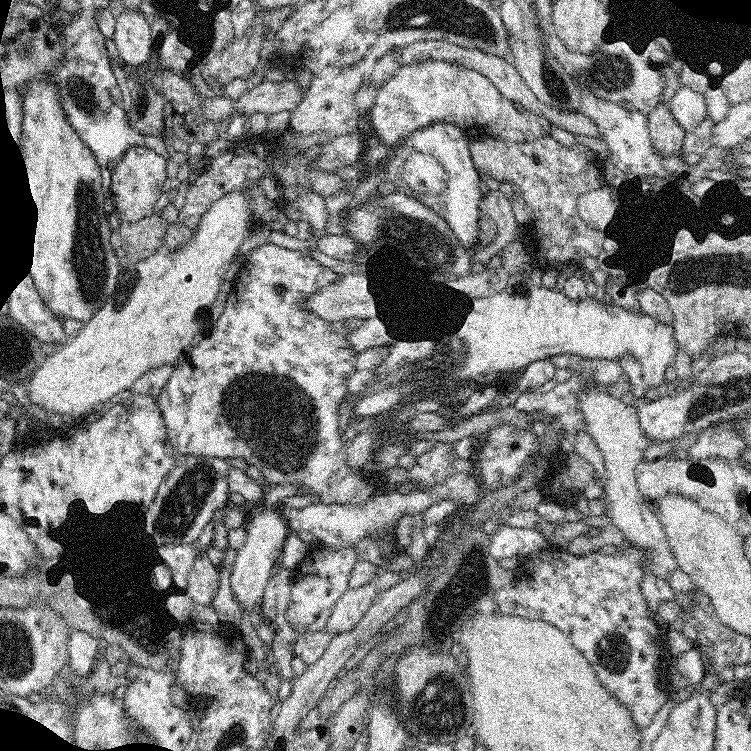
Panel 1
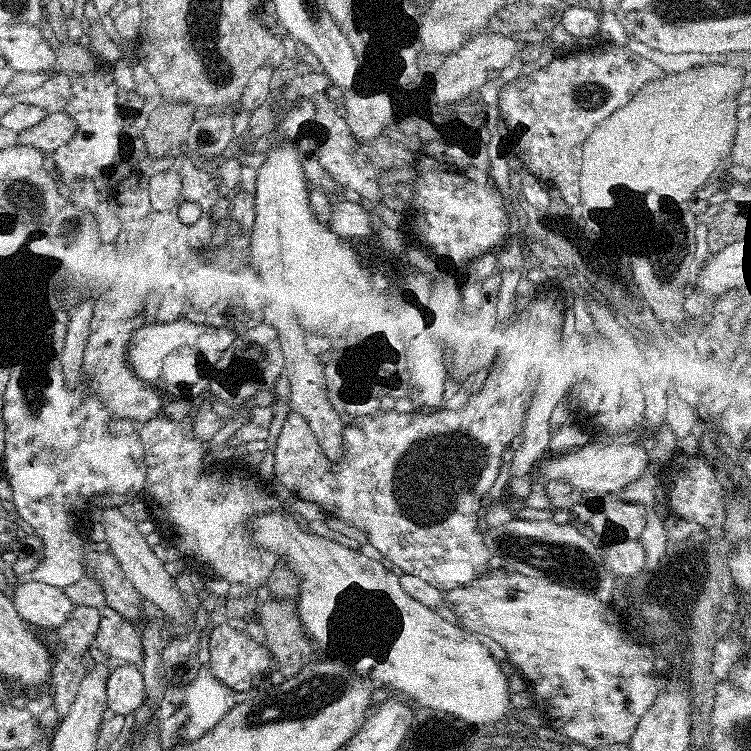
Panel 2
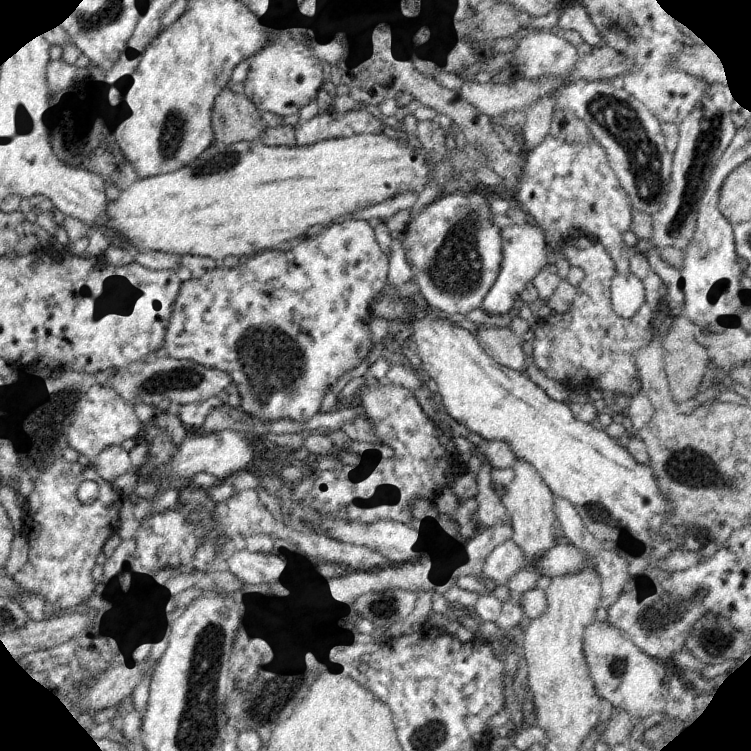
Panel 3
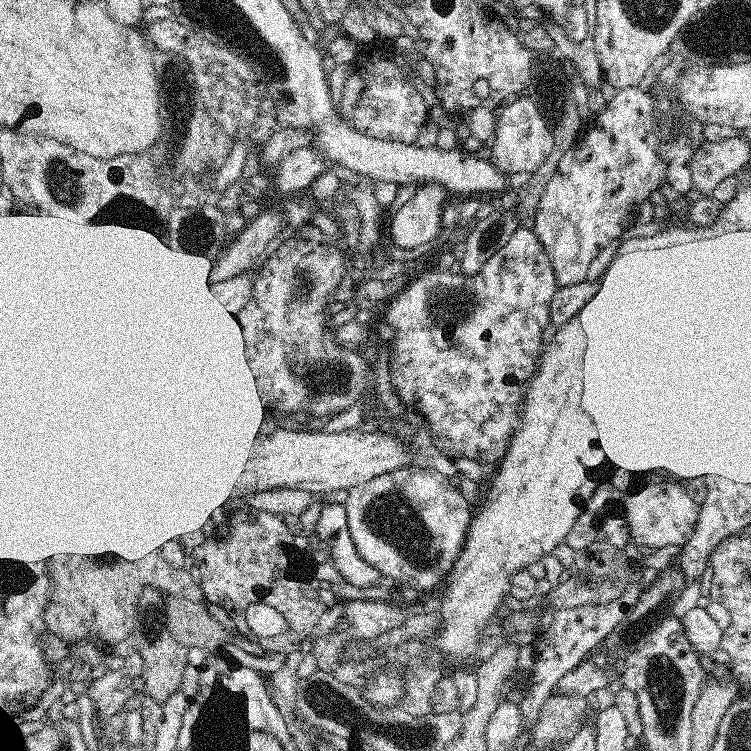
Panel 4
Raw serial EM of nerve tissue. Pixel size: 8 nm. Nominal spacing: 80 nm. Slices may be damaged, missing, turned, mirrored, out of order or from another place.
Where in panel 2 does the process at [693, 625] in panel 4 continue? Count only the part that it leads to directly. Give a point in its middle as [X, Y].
[126, 691]

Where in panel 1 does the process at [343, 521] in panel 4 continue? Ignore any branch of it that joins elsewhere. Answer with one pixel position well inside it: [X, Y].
[447, 141]

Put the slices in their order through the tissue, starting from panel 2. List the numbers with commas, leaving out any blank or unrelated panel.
2, 1, 3, 4

